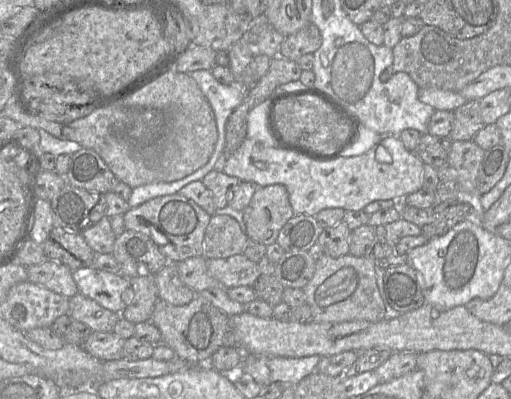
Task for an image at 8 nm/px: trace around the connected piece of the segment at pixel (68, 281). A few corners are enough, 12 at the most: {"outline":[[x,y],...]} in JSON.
{"outline":[[45,260],[28,280],[67,298],[78,293],[72,271]]}

